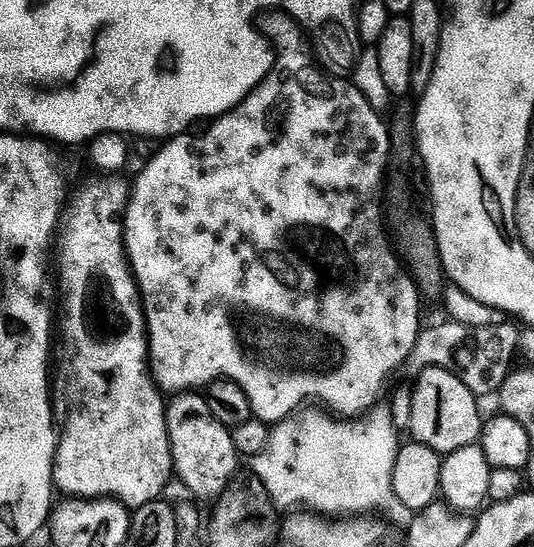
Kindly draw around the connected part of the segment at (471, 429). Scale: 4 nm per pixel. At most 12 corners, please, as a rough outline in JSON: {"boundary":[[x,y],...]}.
{"boundary":[[431,366],[412,391],[413,439],[442,456],[480,441],[477,396]]}

